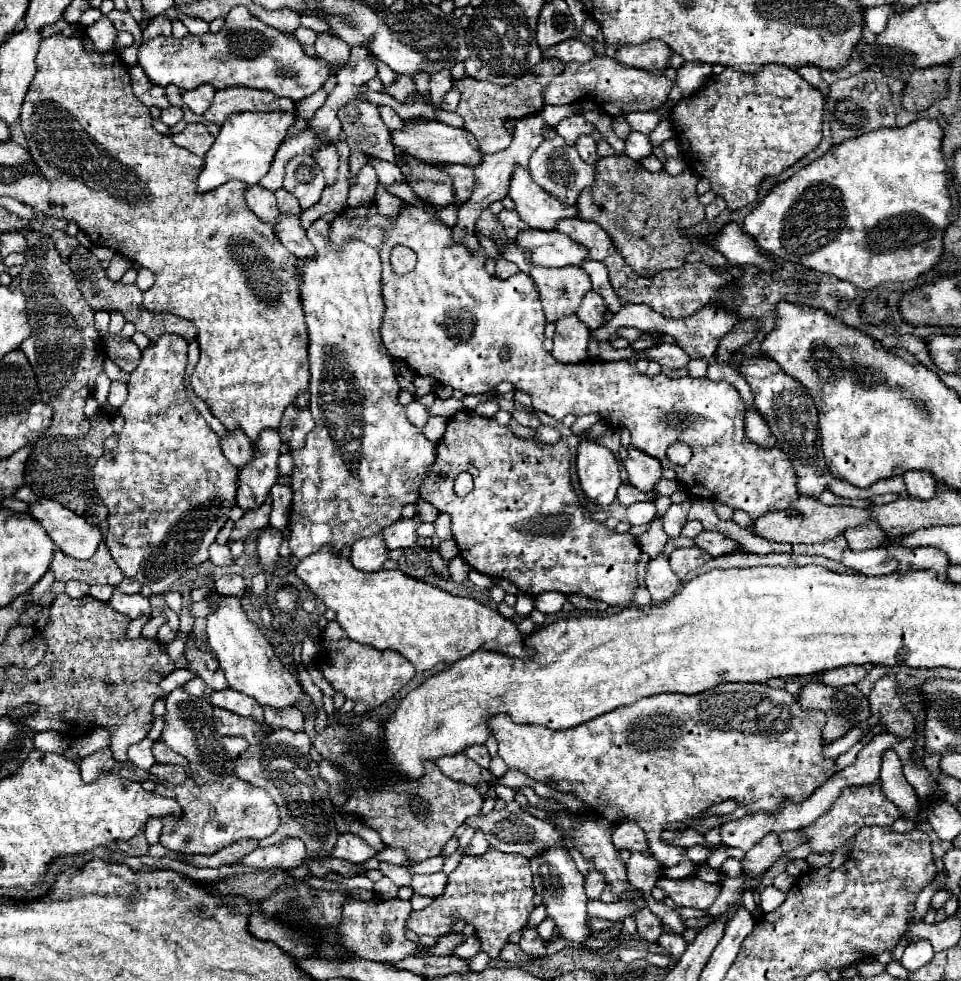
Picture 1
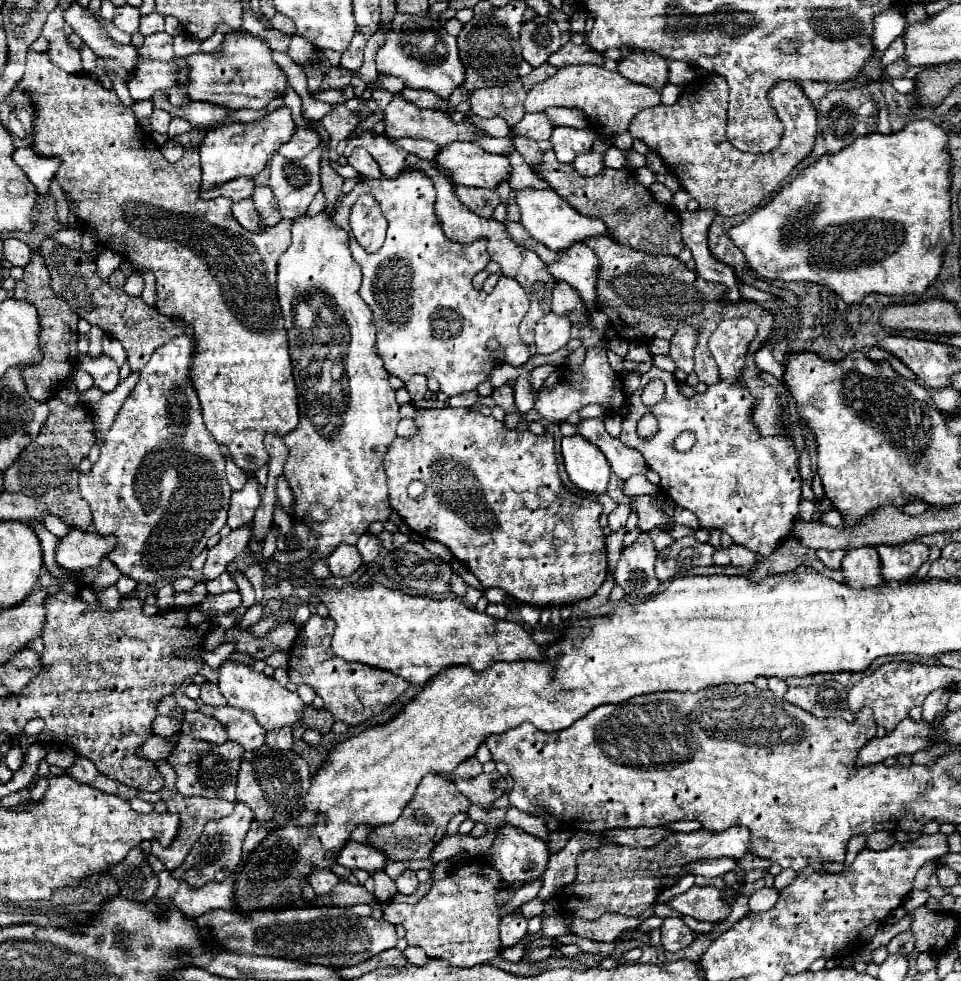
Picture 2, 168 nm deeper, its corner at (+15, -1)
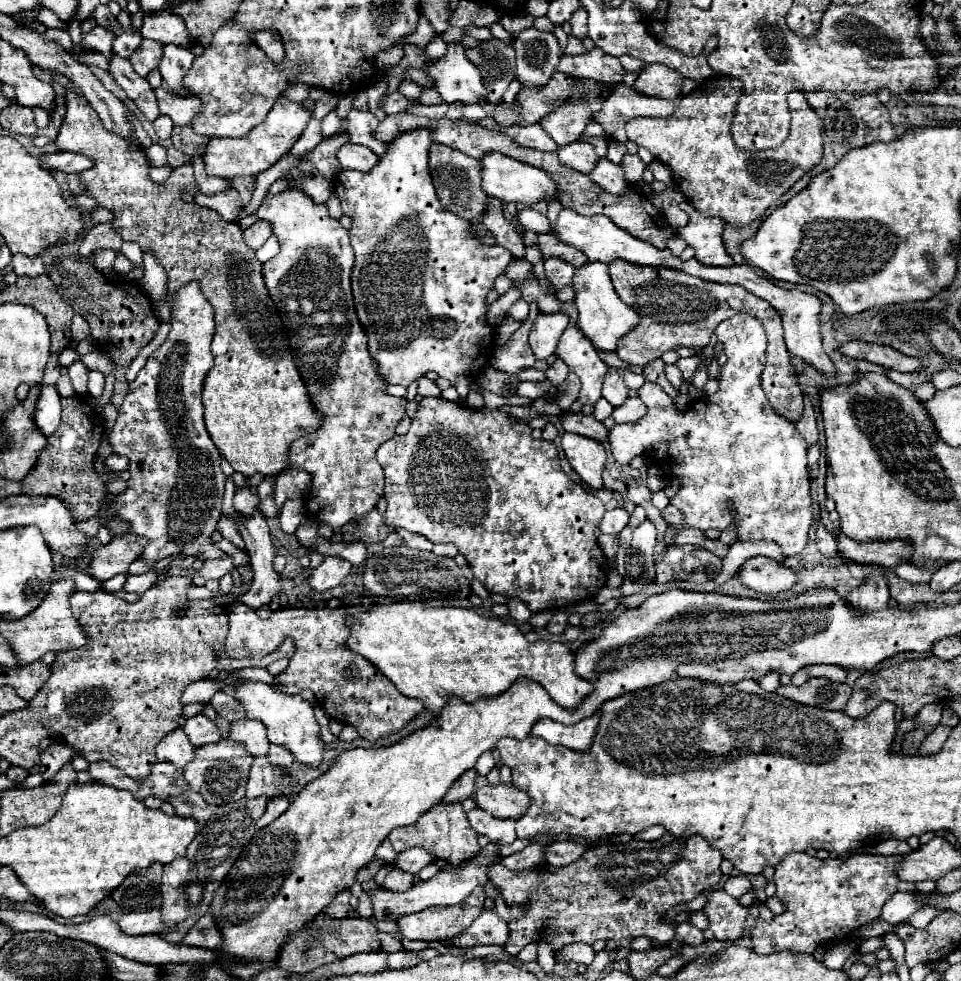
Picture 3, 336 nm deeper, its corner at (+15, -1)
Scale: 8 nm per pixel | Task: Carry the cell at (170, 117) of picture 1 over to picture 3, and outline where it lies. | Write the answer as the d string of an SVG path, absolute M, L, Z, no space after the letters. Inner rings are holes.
M159 116L155 122L153 122L153 128L157 132L159 138L171 138L171 132L173 132L173 122L169 120L169 116Z

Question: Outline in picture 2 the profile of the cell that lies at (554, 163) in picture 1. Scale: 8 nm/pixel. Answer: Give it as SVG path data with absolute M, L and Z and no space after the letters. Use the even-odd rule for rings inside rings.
M513 140L513 146L525 158L525 162L531 168L535 168L539 164L541 156L545 154L545 150L551 148L551 142L549 140L543 140L543 142L537 142L537 140Z

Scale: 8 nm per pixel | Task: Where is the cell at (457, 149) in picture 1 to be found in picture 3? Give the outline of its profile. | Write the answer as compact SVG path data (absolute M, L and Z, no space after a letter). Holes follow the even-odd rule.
M487 152L479 158L481 164L481 188L487 196L499 198L503 202L523 202L525 206L533 206L537 200L545 200L545 196L555 196L555 186L543 170L537 170L531 164L523 164L501 152Z

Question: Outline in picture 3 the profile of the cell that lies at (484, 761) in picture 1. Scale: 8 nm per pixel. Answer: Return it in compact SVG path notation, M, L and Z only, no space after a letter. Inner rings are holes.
M471 768L465 774L461 774L461 778L451 784L451 788L447 790L443 800L445 802L463 802L465 798L473 796L473 792L475 792L475 778L477 778L475 768Z

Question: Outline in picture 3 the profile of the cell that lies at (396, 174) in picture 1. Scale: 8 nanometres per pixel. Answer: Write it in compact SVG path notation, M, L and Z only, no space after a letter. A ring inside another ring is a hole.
M353 142L343 144L339 148L339 152L337 152L337 158L339 158L339 162L341 162L343 168L347 168L347 170L359 170L359 172L369 172L373 168L373 164L379 162L379 158L369 148L357 146Z

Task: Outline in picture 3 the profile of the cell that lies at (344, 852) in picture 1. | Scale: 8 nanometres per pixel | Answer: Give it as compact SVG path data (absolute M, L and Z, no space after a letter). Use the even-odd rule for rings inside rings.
M407 848L405 852L397 854L397 858L393 862L385 862L383 868L417 874L423 866L431 864L433 860L435 860L435 856L429 854L429 852L425 852L425 850L421 850L421 848Z

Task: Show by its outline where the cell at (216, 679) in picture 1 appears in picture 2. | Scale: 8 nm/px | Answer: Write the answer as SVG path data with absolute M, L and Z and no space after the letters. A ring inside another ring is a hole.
M207 682L207 684L201 686L201 702L203 702L203 704L209 704L209 706L213 706L213 708L225 706L225 698L221 696L217 684L211 684L211 682Z

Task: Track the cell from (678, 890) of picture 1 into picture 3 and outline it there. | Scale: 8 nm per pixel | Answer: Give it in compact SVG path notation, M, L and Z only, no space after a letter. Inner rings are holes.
M711 890L707 894L703 914L707 916L709 930L717 940L735 940L743 934L747 908L743 908L737 898L729 896L725 890Z

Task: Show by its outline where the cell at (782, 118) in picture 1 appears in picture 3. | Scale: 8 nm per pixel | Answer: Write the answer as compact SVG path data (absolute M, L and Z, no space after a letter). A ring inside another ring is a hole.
M715 74L683 96L671 116L637 116L627 124L627 138L647 148L655 160L671 170L673 182L695 210L703 216L719 216L729 224L749 224L761 218L783 192L819 164L823 154L821 120L805 100L805 94L797 90L789 92L791 134L785 144L769 152L741 152L729 138L729 120L742 93L741 80Z

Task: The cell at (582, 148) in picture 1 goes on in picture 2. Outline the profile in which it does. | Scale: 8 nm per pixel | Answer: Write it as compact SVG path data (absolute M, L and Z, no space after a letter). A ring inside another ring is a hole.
M597 152L581 154L575 158L573 166L581 176L597 176L597 172L603 172L603 168L605 168L603 154L597 154Z

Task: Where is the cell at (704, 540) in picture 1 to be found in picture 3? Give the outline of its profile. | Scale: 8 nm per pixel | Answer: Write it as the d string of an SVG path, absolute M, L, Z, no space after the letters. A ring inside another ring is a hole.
M755 556L745 560L745 564L737 570L735 578L741 584L767 594L789 590L797 582L797 576L789 568L765 556Z

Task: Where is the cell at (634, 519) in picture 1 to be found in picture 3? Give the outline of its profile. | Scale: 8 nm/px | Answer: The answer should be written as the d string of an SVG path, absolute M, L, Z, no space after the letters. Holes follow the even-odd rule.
M615 508L605 512L599 526L601 526L601 532L605 534L619 534L627 526L627 520L629 520L629 514L623 508Z

